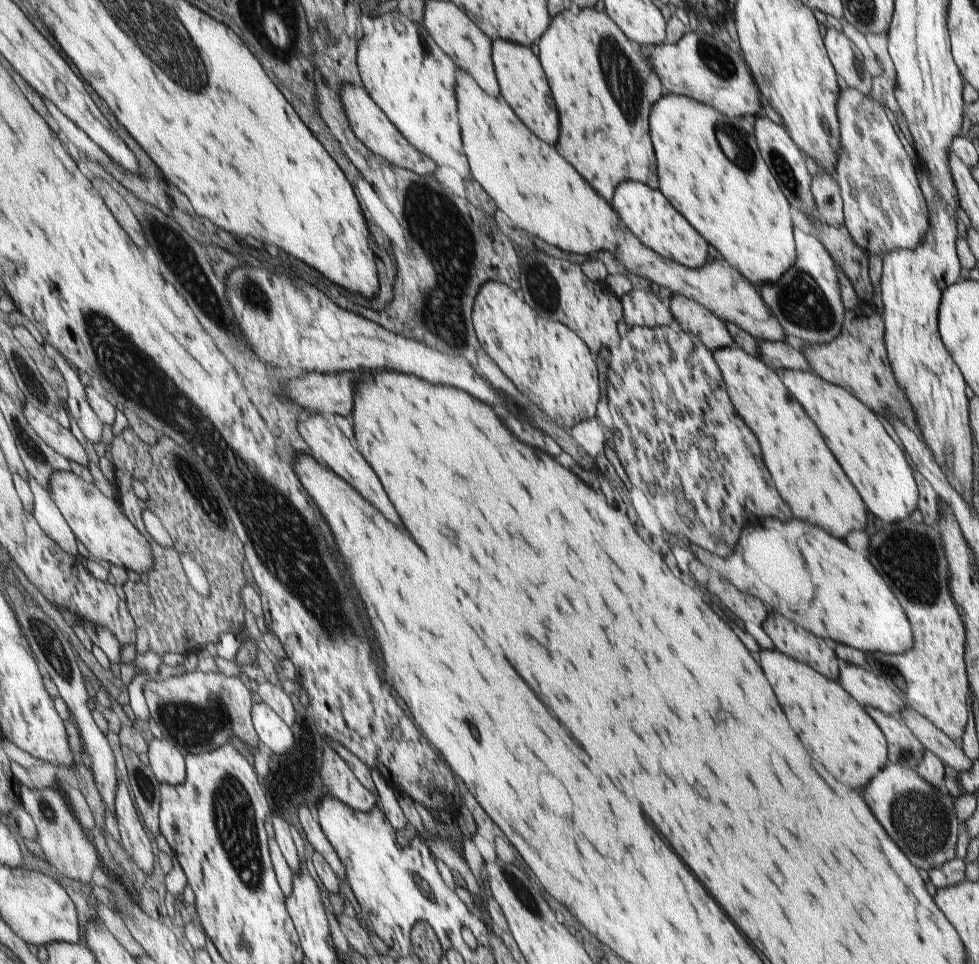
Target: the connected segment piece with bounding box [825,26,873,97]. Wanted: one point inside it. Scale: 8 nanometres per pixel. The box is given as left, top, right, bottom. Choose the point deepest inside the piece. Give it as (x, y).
(846, 59)

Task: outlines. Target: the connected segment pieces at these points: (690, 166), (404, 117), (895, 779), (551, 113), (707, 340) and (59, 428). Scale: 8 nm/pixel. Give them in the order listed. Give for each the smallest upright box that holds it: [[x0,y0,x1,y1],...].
[[649,93,798,284],[357,10,472,181],[864,763,960,871],[493,39,560,144],[667,295,737,352],[24,405,90,467]]

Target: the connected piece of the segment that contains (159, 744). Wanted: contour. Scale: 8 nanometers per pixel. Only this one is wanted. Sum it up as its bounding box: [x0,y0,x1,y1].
[148,738,189,785]

